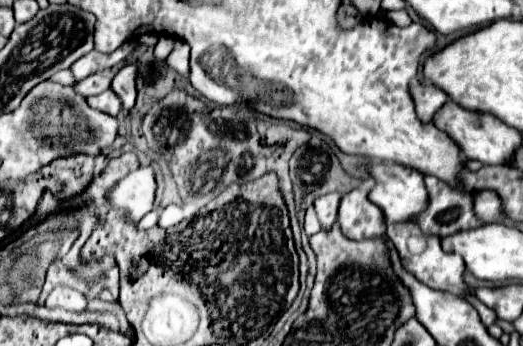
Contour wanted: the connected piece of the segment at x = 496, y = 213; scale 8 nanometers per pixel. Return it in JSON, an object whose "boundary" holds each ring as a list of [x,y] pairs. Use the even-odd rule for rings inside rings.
{"boundary":[[[481,190],[481,194],[477,194],[473,200],[473,212],[477,212],[477,218],[481,218],[481,222],[505,224],[505,218],[501,218],[501,198],[497,198],[493,190]]]}

